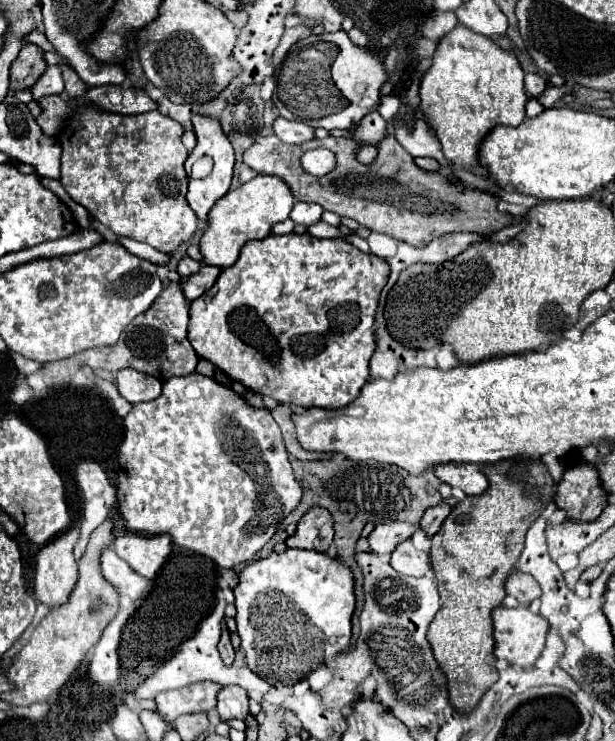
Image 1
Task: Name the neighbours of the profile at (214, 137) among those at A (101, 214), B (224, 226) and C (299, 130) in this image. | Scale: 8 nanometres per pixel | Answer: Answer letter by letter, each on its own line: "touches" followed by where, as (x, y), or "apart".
A: touches (186, 187)
B: touches (214, 204)
C: apart

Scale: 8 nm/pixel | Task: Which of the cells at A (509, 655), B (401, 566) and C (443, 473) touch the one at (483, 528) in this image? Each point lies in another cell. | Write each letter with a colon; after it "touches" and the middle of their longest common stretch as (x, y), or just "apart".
A: touches (493, 631)
B: touches (429, 561)
C: touches (487, 481)

